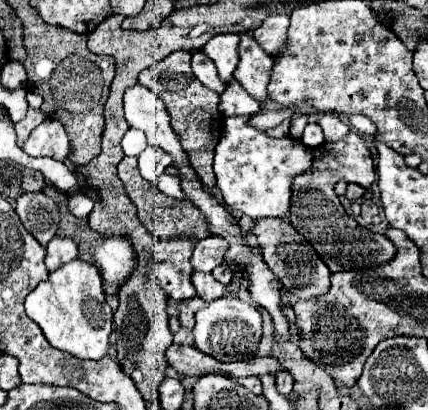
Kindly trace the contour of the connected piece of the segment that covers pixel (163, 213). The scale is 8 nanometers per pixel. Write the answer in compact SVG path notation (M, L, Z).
M124 157L118 163L118 177L124 185L126 195L138 209L138 219L148 227L150 233L154 233L158 239L172 239L172 237L188 237L192 243L198 243L200 239L208 237L208 225L206 219L200 215L200 211L190 203L182 199L172 199L164 195L154 183L144 181L136 167L136 157Z

